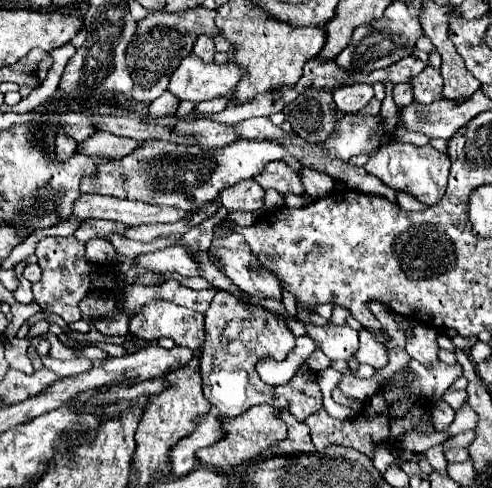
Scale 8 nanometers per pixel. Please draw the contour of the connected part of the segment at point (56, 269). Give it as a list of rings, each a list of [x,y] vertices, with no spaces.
[[[46,237],[36,245],[35,254],[38,265],[42,268],[42,281],[32,285],[34,303],[38,303],[42,311],[60,315],[66,323],[74,323],[82,319],[78,311],[78,303],[94,287],[102,271],[100,267],[86,263],[84,253],[84,243],[76,241],[74,237]]]

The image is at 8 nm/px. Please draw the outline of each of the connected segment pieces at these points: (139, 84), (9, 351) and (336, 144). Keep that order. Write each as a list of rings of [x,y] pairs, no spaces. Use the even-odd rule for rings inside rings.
[[[192,7],[186,11],[178,11],[178,13],[146,15],[138,23],[138,31],[126,51],[128,69],[130,69],[130,75],[134,81],[134,101],[136,103],[152,103],[156,97],[160,97],[166,91],[168,75],[180,65],[180,61],[184,57],[188,57],[192,53],[194,41],[200,35],[208,35],[212,39],[218,35],[214,17],[216,17],[214,9]]]
[[[30,337],[6,341],[6,359],[12,369],[18,369],[18,371],[24,371],[30,375],[34,371],[34,367],[28,359],[28,345],[30,345]]]
[[[346,113],[336,119],[332,135],[322,143],[330,157],[348,161],[354,155],[374,153],[384,141],[398,137],[398,131],[406,131],[406,125],[400,115],[396,115],[394,131],[388,131],[386,119],[382,115],[352,115]]]

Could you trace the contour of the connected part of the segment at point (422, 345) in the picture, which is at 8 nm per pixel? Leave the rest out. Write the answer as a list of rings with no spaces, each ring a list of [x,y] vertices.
[[[416,323],[412,331],[414,337],[406,341],[406,353],[412,359],[420,361],[422,365],[432,367],[438,361],[438,353],[440,353],[440,347],[436,343],[436,329],[424,323]]]

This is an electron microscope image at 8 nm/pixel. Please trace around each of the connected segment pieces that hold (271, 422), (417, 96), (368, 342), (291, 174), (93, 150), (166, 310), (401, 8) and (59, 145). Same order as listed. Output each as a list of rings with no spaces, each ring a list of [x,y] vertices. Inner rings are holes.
[[[252,407],[246,413],[238,417],[220,417],[222,427],[224,427],[224,437],[210,447],[204,447],[202,451],[196,451],[196,457],[208,465],[214,467],[230,467],[230,465],[240,465],[246,463],[254,457],[260,457],[264,449],[274,445],[276,441],[284,439],[286,435],[286,423],[280,421],[278,411],[274,407]]]
[[[426,67],[416,79],[412,79],[414,85],[414,101],[420,105],[430,105],[432,101],[442,97],[443,79],[440,71],[434,67]]]
[[[362,329],[360,331],[360,347],[354,353],[354,357],[358,359],[358,363],[370,363],[376,369],[382,369],[388,363],[386,357],[386,349],[382,343],[378,343],[370,331]]]
[[[284,161],[268,163],[268,167],[264,167],[264,171],[260,175],[256,175],[254,181],[258,181],[264,189],[276,189],[280,195],[286,195],[286,193],[302,195],[304,193],[300,173],[294,171]]]
[[[96,131],[88,139],[80,141],[76,151],[88,157],[104,157],[104,159],[122,159],[124,155],[140,149],[146,141],[138,141],[132,137],[120,137],[108,131]]]
[[[150,301],[130,319],[130,333],[148,341],[170,337],[176,345],[198,349],[204,343],[204,315],[188,313],[170,301]]]
[[[392,1],[388,5],[388,11],[384,11],[382,19],[376,19],[376,23],[366,25],[366,27],[358,27],[354,31],[348,47],[334,59],[336,65],[350,75],[372,73],[374,69],[388,67],[388,65],[400,61],[402,57],[408,57],[416,39],[424,33],[420,27],[420,21],[418,21],[418,11],[420,11],[418,3]],[[350,67],[354,67],[354,69],[350,69]]]
[[[58,135],[58,137],[54,139],[54,149],[56,149],[58,161],[62,161],[62,159],[66,161],[68,157],[72,157],[74,147],[76,147],[76,141],[70,139],[70,137],[66,137],[66,135]]]

